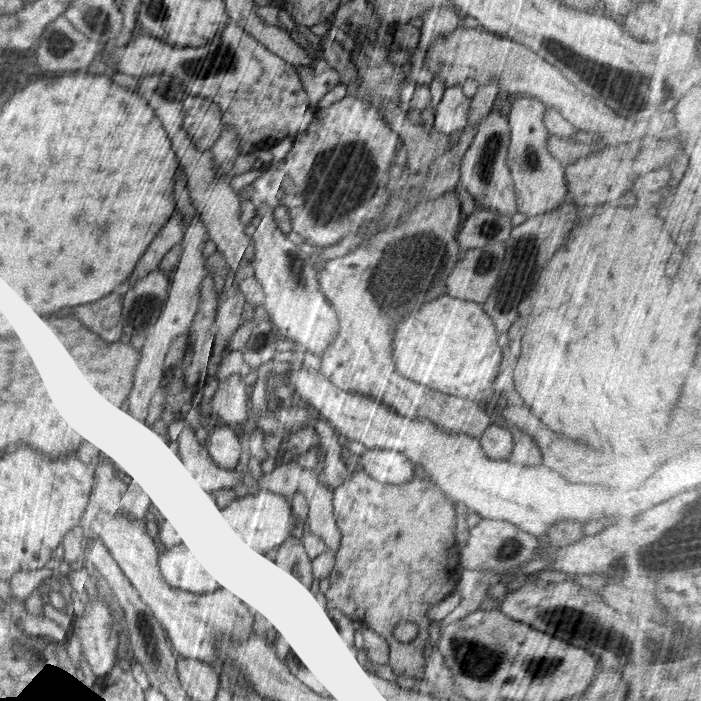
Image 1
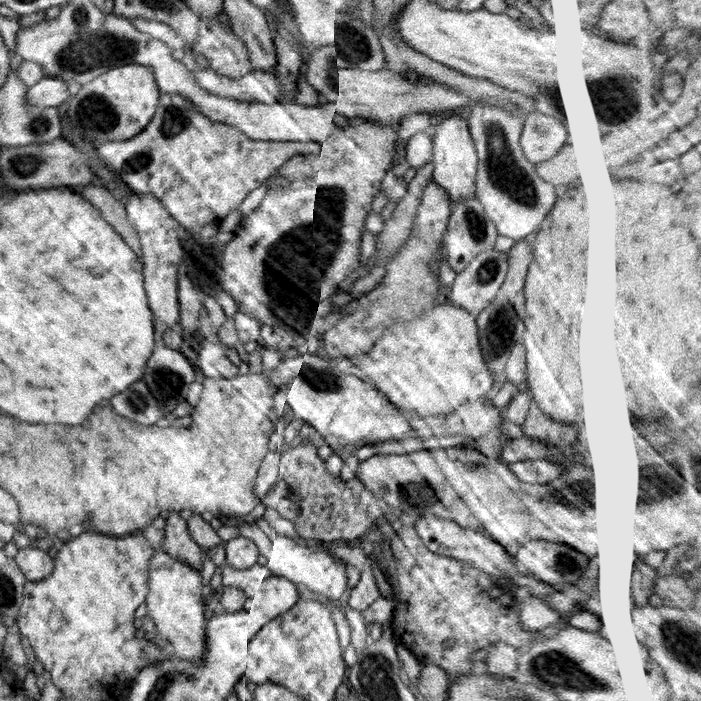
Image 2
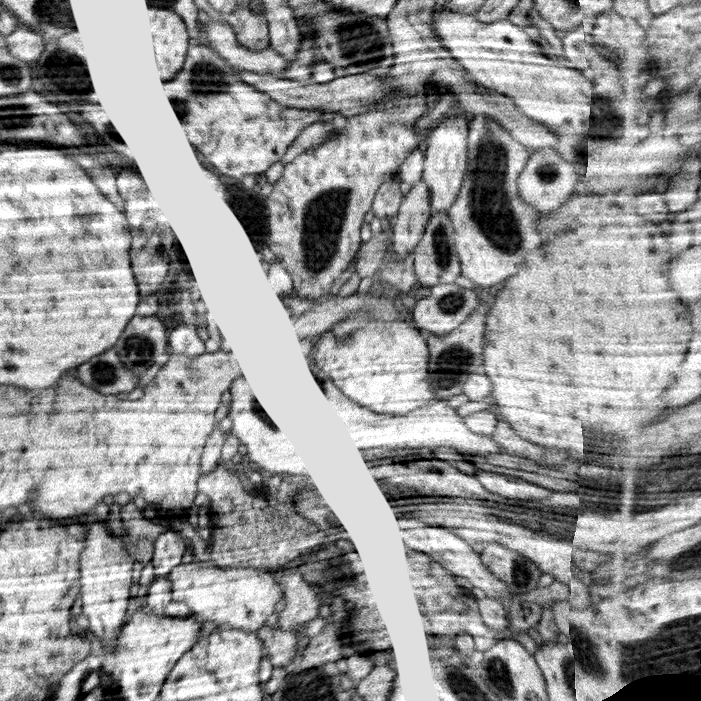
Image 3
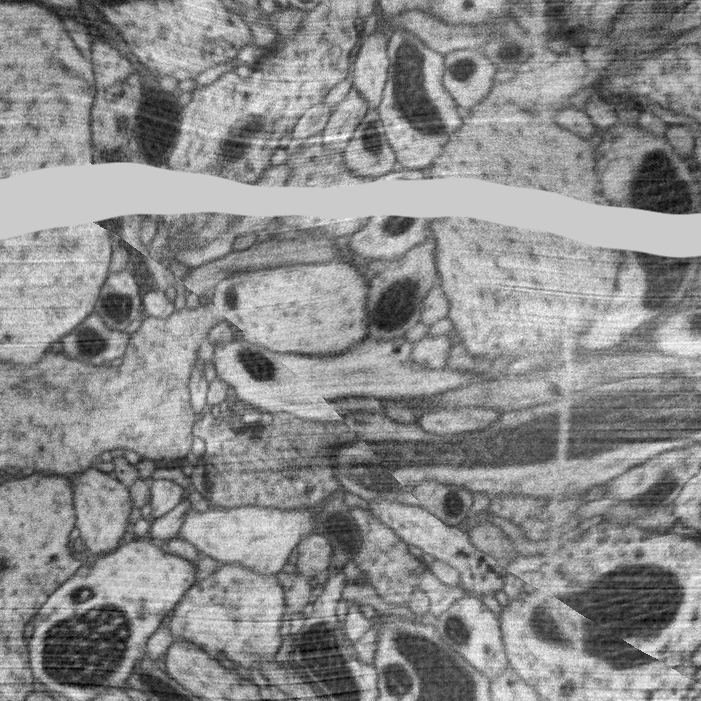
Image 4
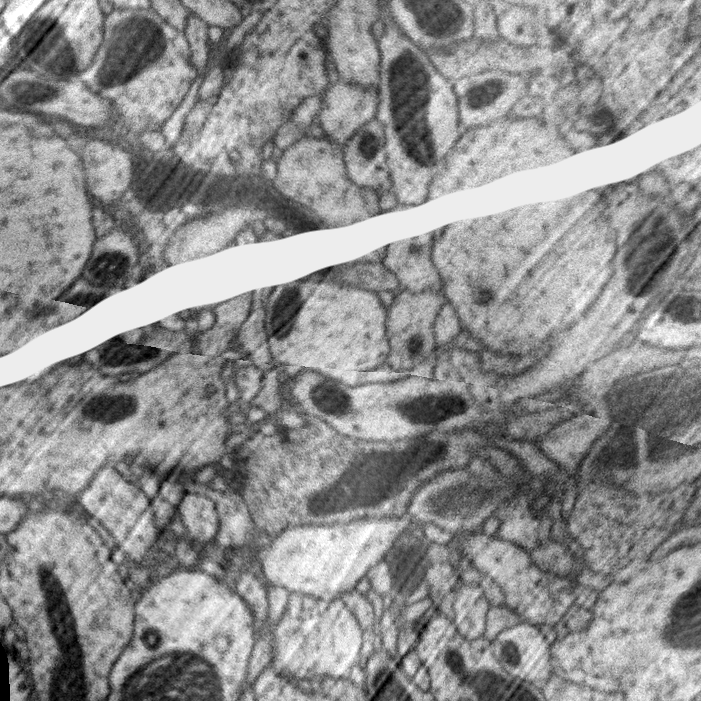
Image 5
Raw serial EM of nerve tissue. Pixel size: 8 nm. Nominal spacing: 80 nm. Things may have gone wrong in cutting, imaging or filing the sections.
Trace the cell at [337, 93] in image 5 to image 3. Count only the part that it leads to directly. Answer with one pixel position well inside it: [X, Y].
[414, 213]

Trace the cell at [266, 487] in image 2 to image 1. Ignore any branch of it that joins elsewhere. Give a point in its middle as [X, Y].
[230, 405]

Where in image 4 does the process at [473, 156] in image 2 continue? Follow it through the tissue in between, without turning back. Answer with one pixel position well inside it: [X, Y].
[371, 68]

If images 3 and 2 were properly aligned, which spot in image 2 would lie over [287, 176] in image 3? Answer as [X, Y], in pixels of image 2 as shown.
[249, 217]

